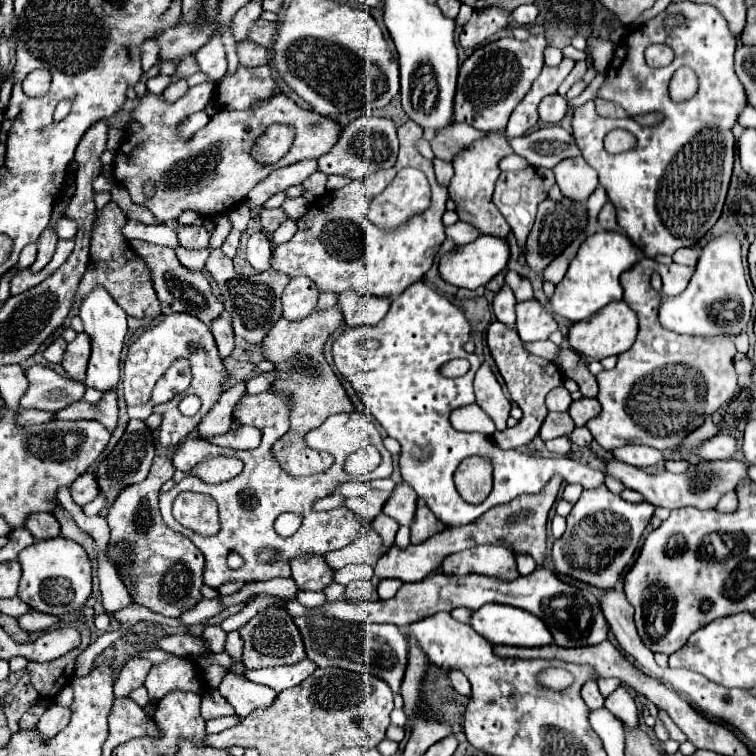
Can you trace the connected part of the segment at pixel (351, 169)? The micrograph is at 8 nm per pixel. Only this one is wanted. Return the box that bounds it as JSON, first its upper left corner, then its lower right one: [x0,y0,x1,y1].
[317,114,399,178]

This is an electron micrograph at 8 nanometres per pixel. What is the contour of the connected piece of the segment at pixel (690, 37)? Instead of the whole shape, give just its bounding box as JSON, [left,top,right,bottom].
[573,4,747,258]

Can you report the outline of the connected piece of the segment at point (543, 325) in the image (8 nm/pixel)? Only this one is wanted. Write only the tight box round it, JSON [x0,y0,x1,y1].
[517,298,557,342]

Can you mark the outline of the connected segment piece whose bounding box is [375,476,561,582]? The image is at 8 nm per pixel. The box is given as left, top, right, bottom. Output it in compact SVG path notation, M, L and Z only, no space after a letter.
M555 476L551 484L539 494L539 496L519 496L519 500L511 500L511 504L503 504L499 508L491 508L491 512L483 514L479 520L459 526L459 528L445 528L443 532L427 538L423 544L409 544L405 550L399 550L391 546L389 560L379 560L375 566L375 576L377 578L399 578L403 582L419 582L427 578L433 570L441 566L441 562L455 552L467 550L475 544L497 544L497 546L507 546L515 554L529 554L535 558L535 562L541 566L547 554L545 546L545 528L547 528L547 514L551 506L555 504L557 492L559 492L561 480Z

